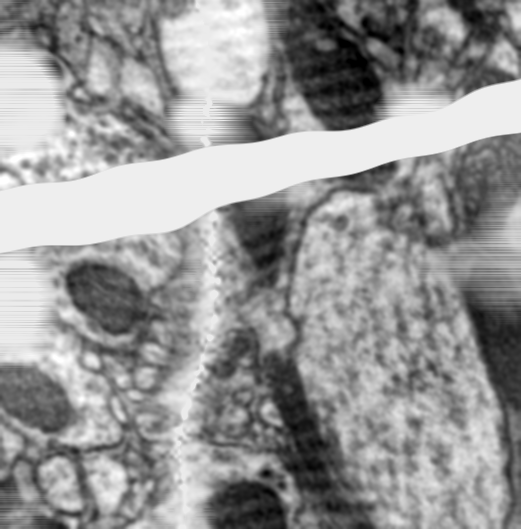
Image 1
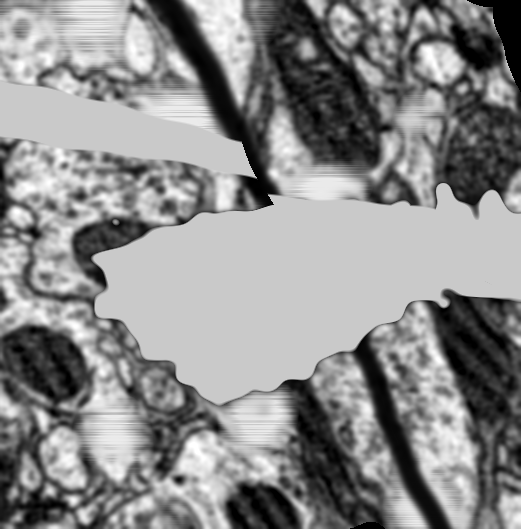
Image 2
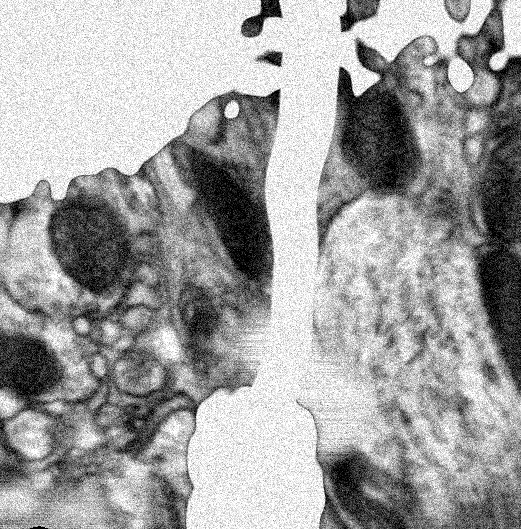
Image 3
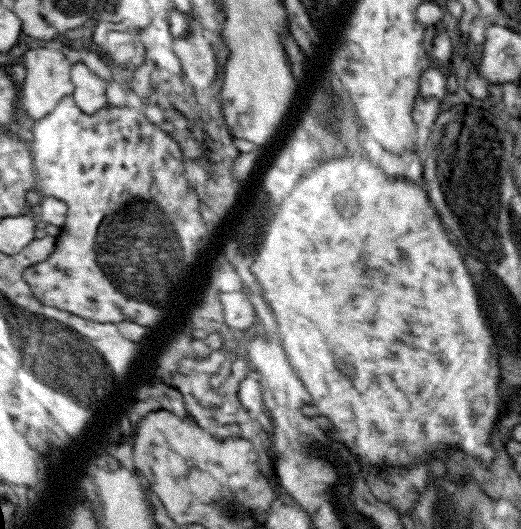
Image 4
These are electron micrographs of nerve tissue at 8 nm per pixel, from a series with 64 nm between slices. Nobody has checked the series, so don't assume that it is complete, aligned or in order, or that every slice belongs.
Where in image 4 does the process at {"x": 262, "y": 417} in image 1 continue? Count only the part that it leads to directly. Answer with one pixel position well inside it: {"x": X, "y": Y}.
{"x": 250, "y": 393}

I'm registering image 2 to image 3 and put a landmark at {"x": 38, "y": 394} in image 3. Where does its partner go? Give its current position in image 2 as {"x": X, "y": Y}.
{"x": 71, "y": 401}

